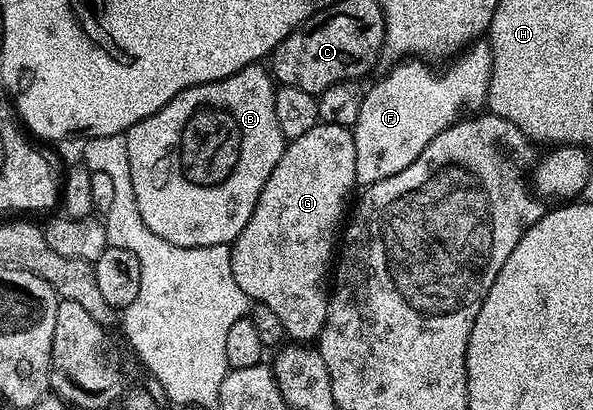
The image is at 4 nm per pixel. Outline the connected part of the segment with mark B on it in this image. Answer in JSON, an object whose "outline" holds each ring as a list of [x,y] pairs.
{"outline":[[[262,63],[250,64],[224,80],[186,88],[181,94],[174,96],[168,104],[161,106],[157,114],[149,114],[149,118],[137,122],[125,133],[129,146],[129,174],[133,178],[133,194],[137,210],[141,210],[145,226],[149,226],[149,230],[153,230],[157,238],[165,238],[165,242],[173,242],[173,246],[186,248],[204,248],[218,244],[230,246],[235,243],[257,206],[257,198],[261,198],[261,190],[265,190],[265,182],[269,182],[269,174],[273,174],[273,166],[281,162],[285,141],[281,134],[281,126],[277,126],[276,91],[277,84],[270,71]]]}

